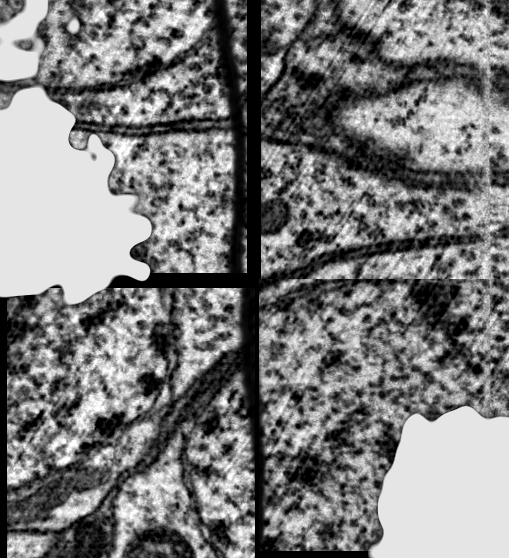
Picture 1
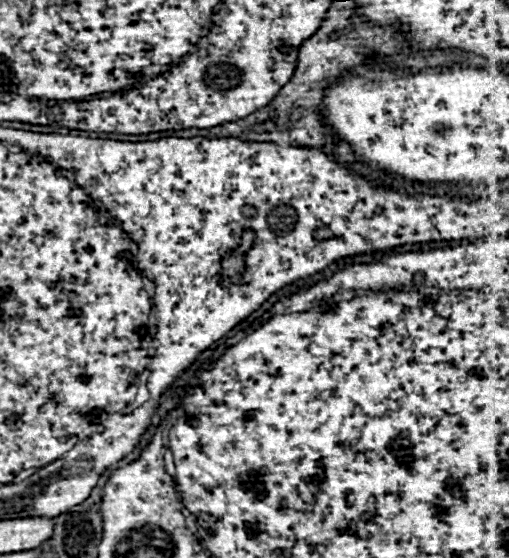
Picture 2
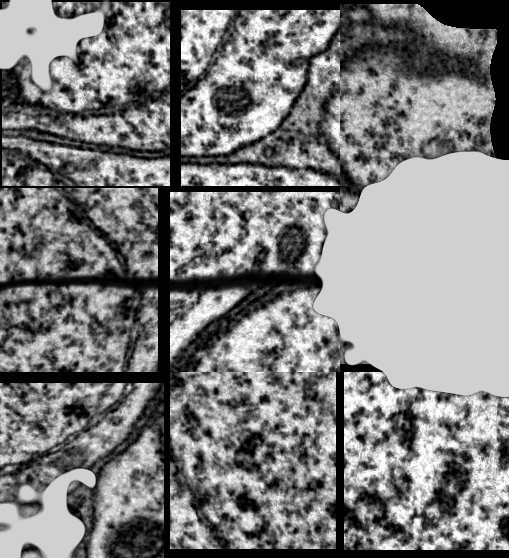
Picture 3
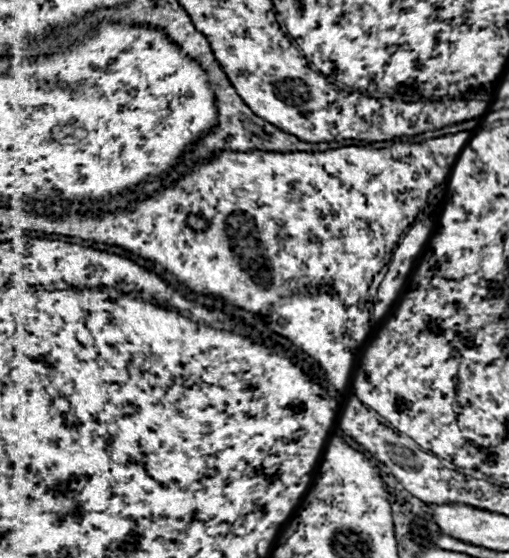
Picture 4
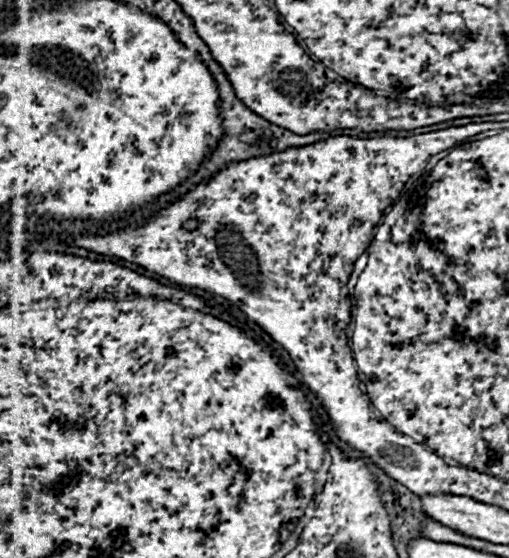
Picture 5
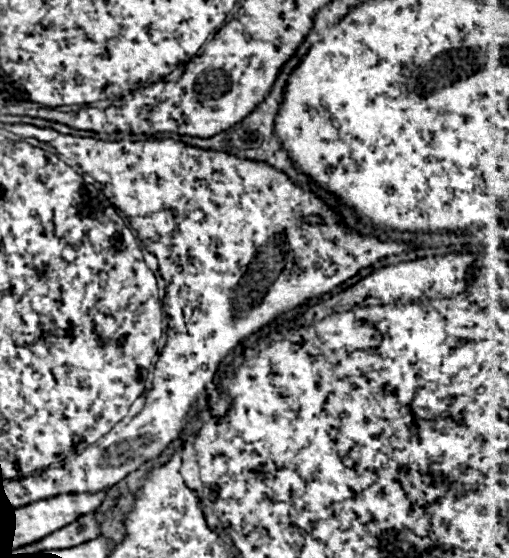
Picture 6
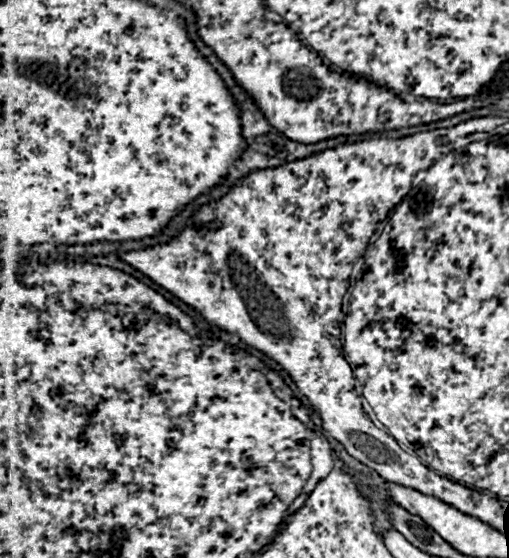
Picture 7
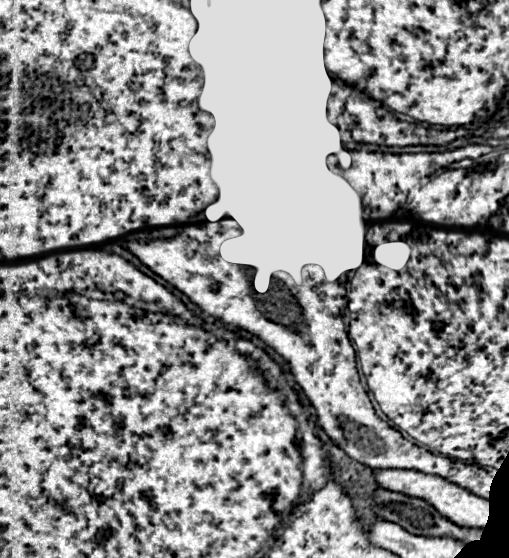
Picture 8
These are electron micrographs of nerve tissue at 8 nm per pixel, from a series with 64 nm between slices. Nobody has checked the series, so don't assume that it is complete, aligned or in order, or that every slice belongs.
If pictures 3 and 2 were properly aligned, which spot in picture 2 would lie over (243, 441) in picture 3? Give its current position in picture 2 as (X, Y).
(251, 471)

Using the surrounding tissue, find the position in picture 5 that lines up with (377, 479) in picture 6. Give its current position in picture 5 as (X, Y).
(130, 477)

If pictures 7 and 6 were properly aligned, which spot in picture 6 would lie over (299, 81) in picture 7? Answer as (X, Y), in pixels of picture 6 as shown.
(209, 82)

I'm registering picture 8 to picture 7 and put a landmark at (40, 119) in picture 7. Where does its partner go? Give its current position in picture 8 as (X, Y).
(44, 116)

